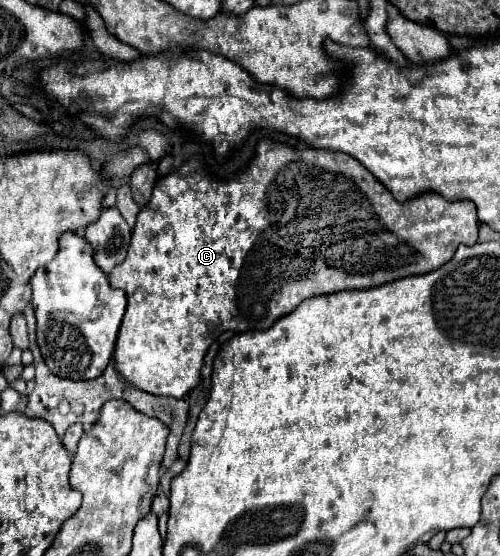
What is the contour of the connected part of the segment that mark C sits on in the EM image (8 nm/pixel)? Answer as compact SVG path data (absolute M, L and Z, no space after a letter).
M265 137L257 143L249 165L229 179L219 179L211 175L203 159L193 157L191 161L181 165L177 171L171 171L169 175L163 175L157 179L151 201L137 215L137 223L133 229L133 237L131 237L131 245L129 245L125 261L119 263L109 273L111 287L119 287L127 293L127 311L121 321L121 329L119 329L119 337L117 337L117 345L113 353L115 367L119 375L123 377L123 381L131 387L137 387L151 395L181 399L185 393L197 387L199 369L207 353L207 347L225 329L233 329L233 331L259 331L261 329L263 331L263 329L269 329L279 317L291 313L301 301L309 297L349 291L349 289L371 289L371 287L397 281L409 275L423 275L427 271L435 271L437 267L441 267L453 257L455 249L461 243L475 245L477 233L479 233L477 209L471 201L447 201L443 195L437 195L433 191L419 193L417 197L409 201L397 201L357 159L339 151L325 151L325 149L313 149L313 147L297 149L293 145L277 143Z

